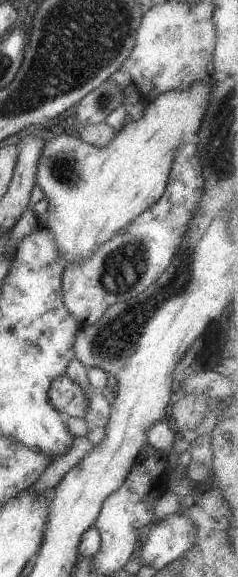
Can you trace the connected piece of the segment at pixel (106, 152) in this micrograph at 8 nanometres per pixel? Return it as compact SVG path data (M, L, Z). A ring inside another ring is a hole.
M215 79L195 81L190 87L170 90L149 102L144 101L142 117L137 121L126 121L112 141L104 147L96 147L96 144L88 143L76 131L66 129L56 129L56 136L41 147L35 178L49 201L49 210L40 217L40 226L54 234L66 265L91 256L103 243L116 235L116 232L122 231L127 223L144 213L164 195L177 149L184 143L184 135L199 133L211 101L214 81Z

